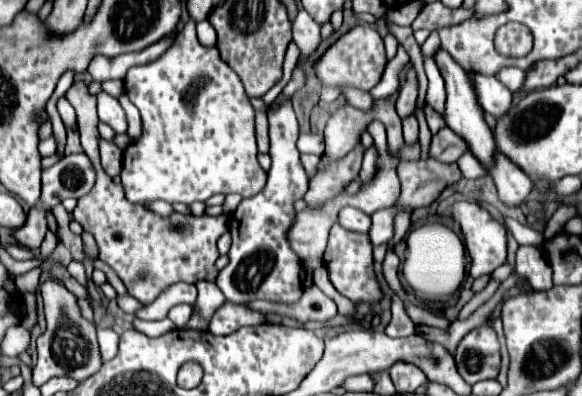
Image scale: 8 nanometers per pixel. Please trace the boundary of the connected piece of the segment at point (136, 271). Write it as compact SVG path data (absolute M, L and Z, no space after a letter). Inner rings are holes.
M83 82L73 84L65 96L77 112L81 146L97 172L91 192L77 200L73 216L95 236L99 260L109 264L127 286L129 294L143 304L151 304L167 286L175 282L215 280L215 260L219 258L217 240L223 232L227 232L227 216L183 216L175 212L169 220L165 220L151 210L139 210L139 206L131 206L125 200L123 188L115 184L99 164L101 136L97 130L99 118L95 110L95 96L87 94Z

